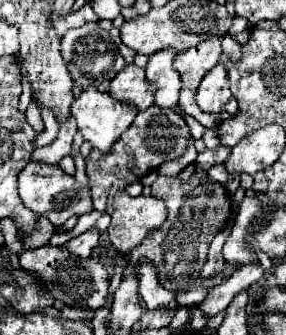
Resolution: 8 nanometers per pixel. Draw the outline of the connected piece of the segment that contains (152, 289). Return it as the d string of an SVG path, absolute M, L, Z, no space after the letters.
M142 262L136 272L140 274L140 296L148 310L156 308L178 308L176 294L170 290L164 290L158 282L158 276L154 272L154 266L150 262Z

